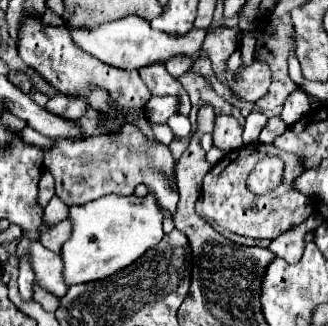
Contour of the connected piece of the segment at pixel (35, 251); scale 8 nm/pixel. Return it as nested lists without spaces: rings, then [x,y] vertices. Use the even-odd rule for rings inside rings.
[[[22,238],[18,244],[18,258],[24,254],[30,254],[32,266],[36,272],[36,282],[54,294],[56,298],[62,298],[68,292],[68,286],[64,282],[64,262],[58,254],[46,250],[40,242],[32,242],[28,238]]]

